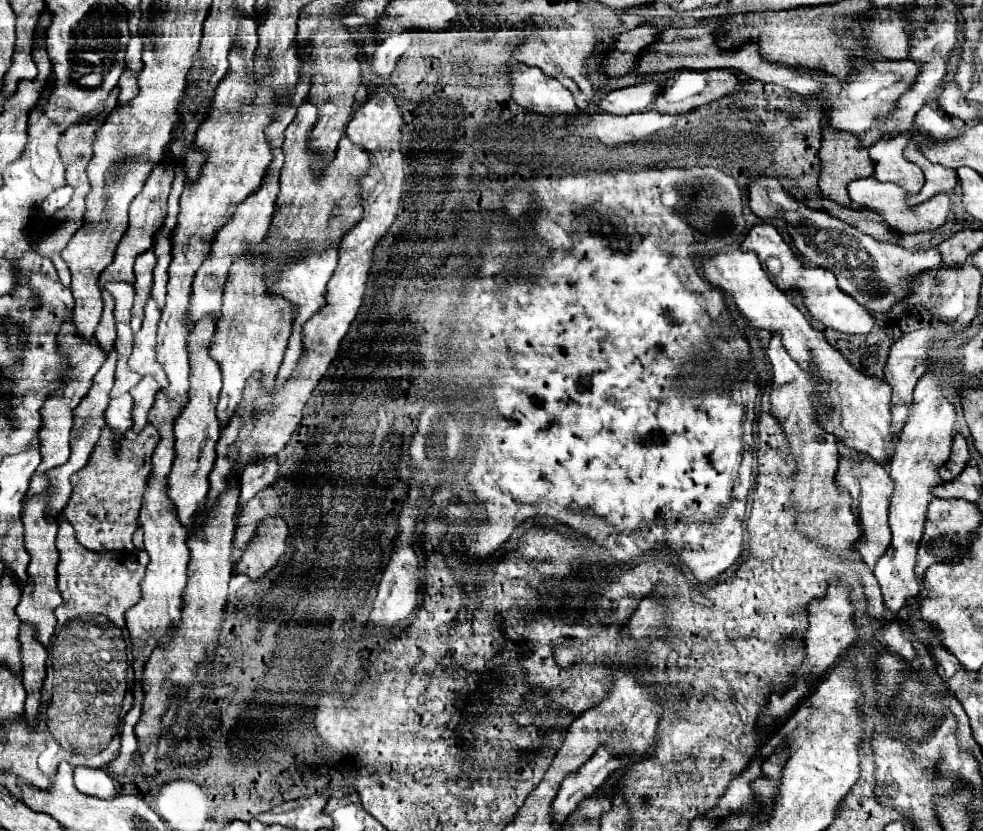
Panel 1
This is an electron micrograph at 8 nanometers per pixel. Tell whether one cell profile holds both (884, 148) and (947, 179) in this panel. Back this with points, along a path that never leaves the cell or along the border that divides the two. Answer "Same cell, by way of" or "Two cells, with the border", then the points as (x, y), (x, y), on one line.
Two cells, with the border (910, 194), (917, 194), (925, 184), (925, 176), (920, 167), (905, 157), (907, 145), (915, 140)

